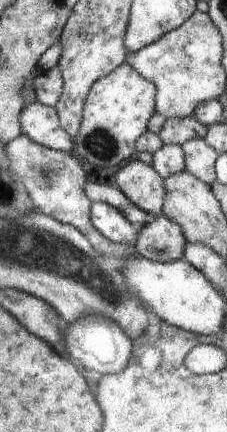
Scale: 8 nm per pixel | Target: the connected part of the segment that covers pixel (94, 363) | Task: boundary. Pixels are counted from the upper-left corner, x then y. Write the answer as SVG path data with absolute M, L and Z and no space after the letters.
M104 315L96 317L82 317L74 325L63 324L64 349L66 353L76 359L86 371L95 371L100 375L120 373L131 362L132 352L135 350L131 339L110 319Z

